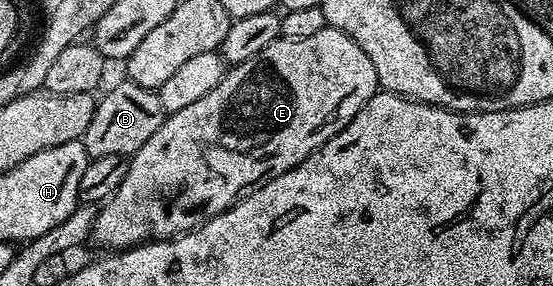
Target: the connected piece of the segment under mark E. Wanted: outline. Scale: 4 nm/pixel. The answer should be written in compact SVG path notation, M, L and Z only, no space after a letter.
M327 25L311 37L279 37L271 41L255 57L230 66L211 93L199 97L187 109L166 114L159 129L129 159L123 185L100 204L93 222L92 242L105 247L101 249L124 249L194 231L232 207L254 187L299 166L328 139L338 135L378 90L371 57L339 29Z

